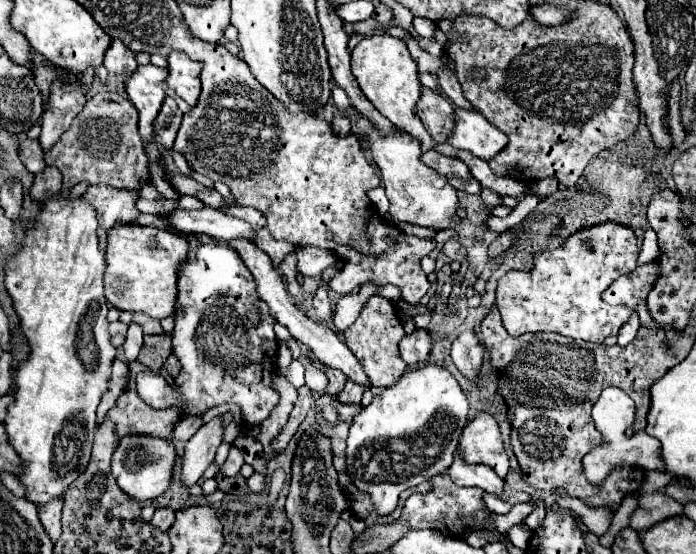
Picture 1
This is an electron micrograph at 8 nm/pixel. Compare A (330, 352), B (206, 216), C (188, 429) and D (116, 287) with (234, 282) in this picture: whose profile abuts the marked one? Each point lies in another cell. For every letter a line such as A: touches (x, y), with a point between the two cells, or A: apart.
A: touches (254, 280)
B: touches (207, 235)
C: touches (192, 414)
D: touches (176, 273)

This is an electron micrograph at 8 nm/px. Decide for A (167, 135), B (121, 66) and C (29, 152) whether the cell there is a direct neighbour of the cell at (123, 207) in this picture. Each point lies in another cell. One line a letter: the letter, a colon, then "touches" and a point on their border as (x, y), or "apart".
A: apart
B: apart
C: apart

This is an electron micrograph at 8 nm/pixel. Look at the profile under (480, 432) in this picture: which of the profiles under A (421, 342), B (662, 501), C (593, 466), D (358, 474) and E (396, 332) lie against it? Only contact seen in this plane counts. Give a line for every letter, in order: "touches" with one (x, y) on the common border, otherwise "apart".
A: apart
B: apart
C: apart
D: touches (461, 434)
E: apart

